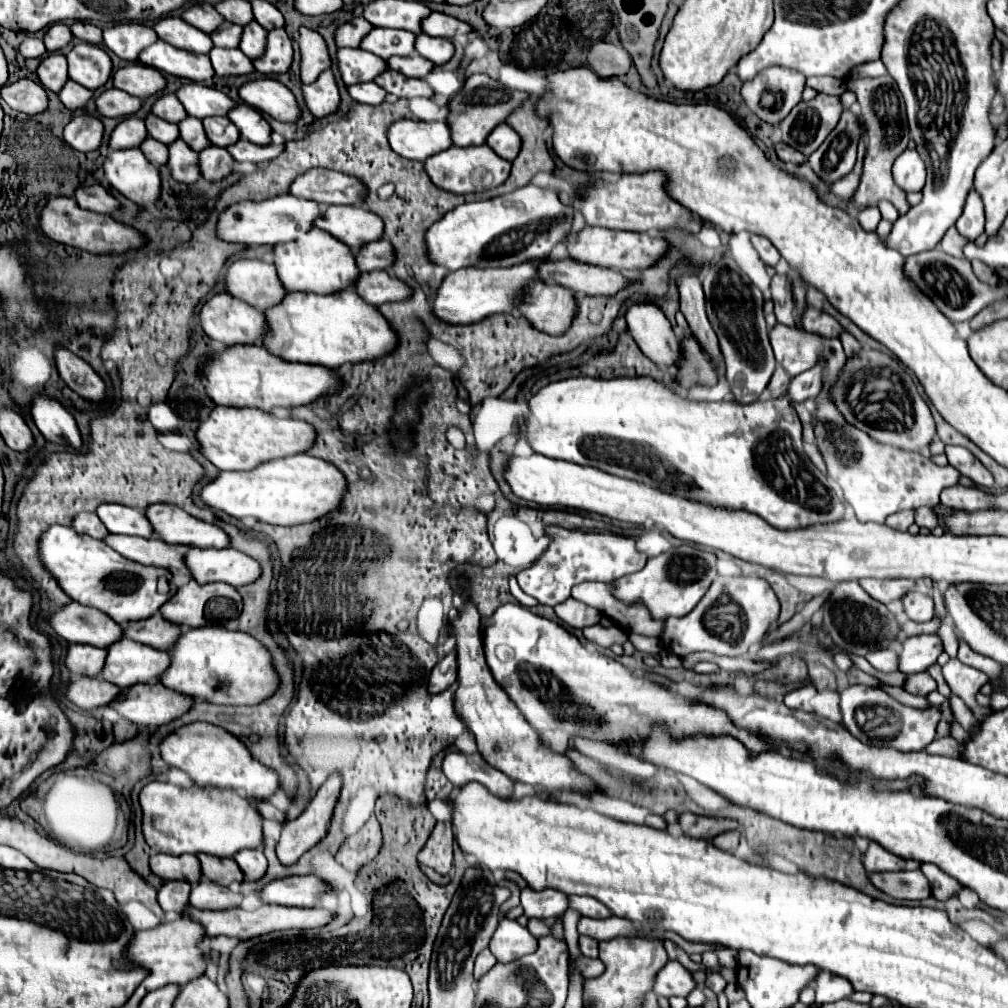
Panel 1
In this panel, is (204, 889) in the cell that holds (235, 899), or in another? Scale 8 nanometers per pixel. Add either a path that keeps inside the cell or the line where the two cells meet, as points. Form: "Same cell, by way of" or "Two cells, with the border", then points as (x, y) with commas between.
Same cell, by way of (219, 896)

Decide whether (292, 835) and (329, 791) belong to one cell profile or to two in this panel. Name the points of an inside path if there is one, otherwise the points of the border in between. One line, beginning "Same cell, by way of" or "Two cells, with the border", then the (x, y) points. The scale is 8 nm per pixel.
Same cell, by way of (310, 815)

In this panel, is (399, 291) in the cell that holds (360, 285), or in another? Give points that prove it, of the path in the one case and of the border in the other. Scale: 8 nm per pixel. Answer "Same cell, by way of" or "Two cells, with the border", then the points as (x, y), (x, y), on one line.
Same cell, by way of (385, 293)

